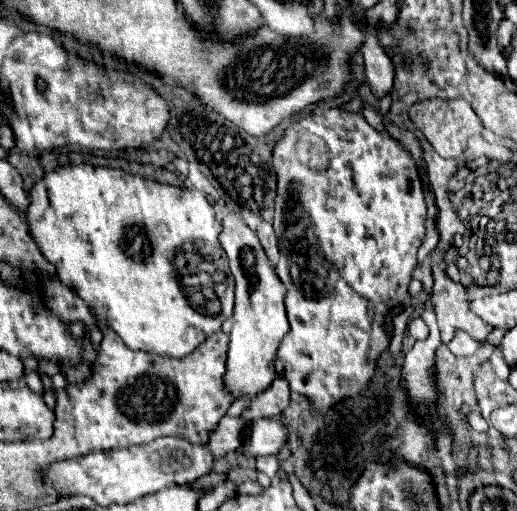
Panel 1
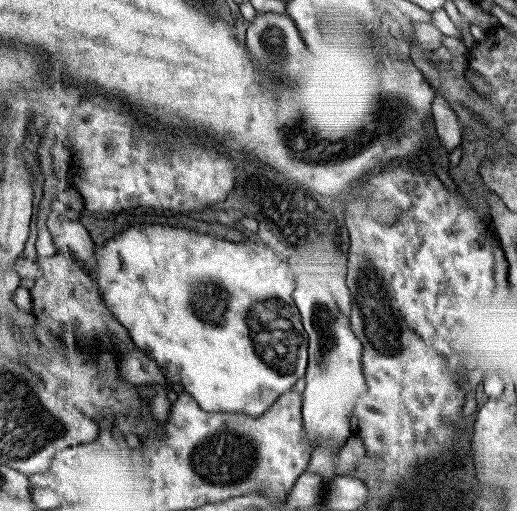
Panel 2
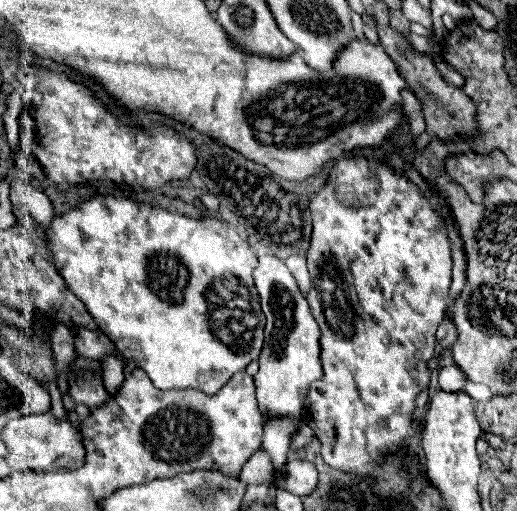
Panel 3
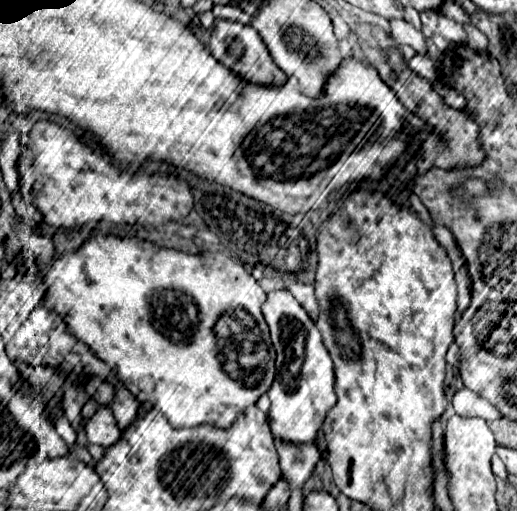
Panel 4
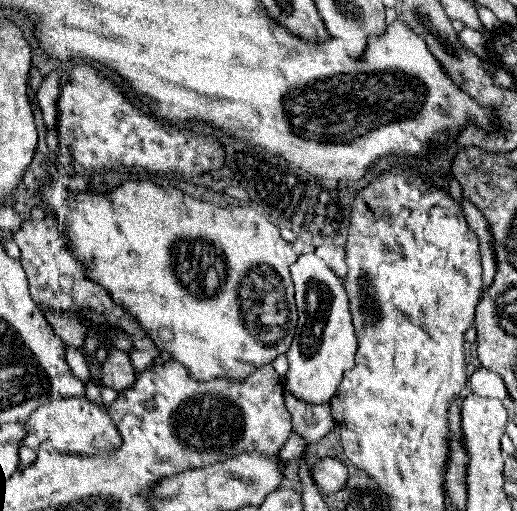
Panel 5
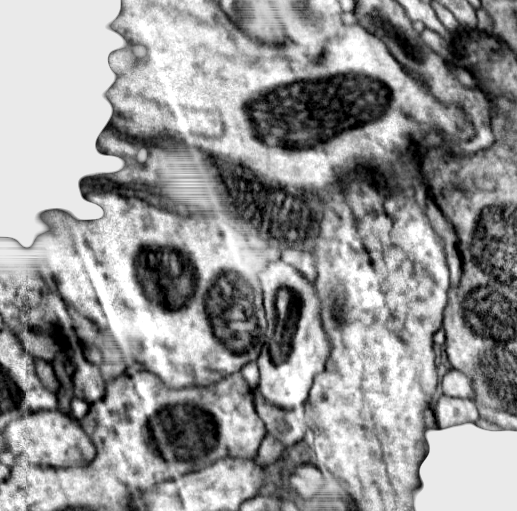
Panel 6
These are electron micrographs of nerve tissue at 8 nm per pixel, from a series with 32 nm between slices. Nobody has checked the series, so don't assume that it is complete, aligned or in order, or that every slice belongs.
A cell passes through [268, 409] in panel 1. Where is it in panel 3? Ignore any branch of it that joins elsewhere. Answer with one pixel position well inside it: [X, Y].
[305, 435]

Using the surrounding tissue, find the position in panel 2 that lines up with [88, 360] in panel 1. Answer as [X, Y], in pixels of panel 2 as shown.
[163, 421]

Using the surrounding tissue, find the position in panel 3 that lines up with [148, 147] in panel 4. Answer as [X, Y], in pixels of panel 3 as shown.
[151, 108]

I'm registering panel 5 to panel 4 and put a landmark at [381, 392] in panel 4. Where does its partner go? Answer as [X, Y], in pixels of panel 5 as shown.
[399, 363]

